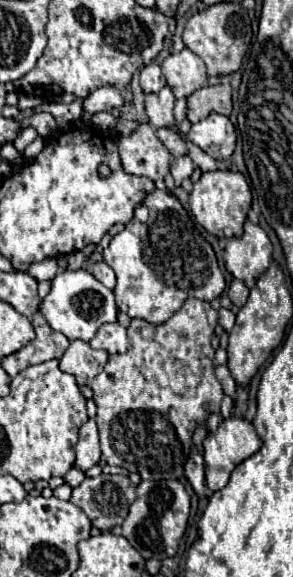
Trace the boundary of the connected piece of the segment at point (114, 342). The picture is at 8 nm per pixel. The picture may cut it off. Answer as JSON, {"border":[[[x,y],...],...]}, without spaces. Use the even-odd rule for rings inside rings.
{"border":[[[105,323],[89,343],[93,349],[103,349],[107,353],[125,353],[129,349],[127,329],[119,323]]]}

